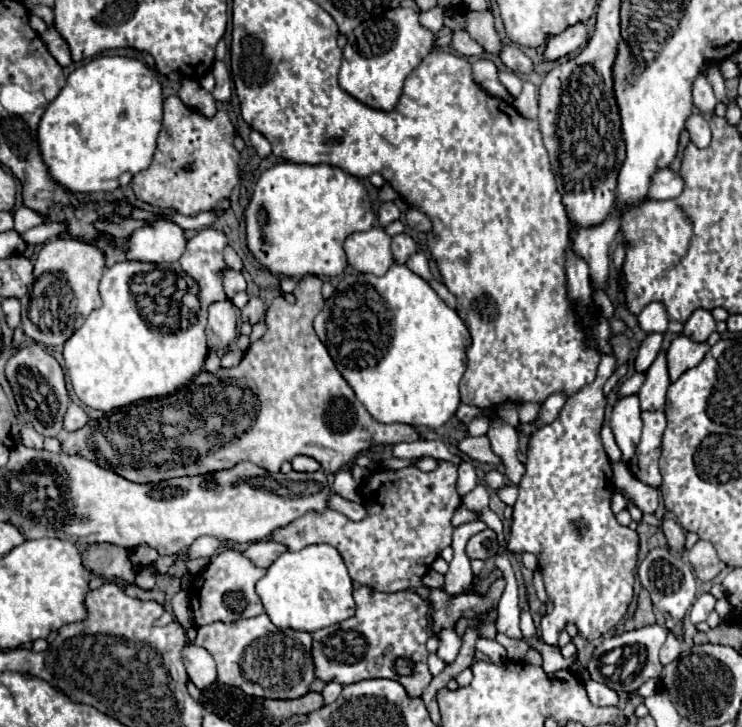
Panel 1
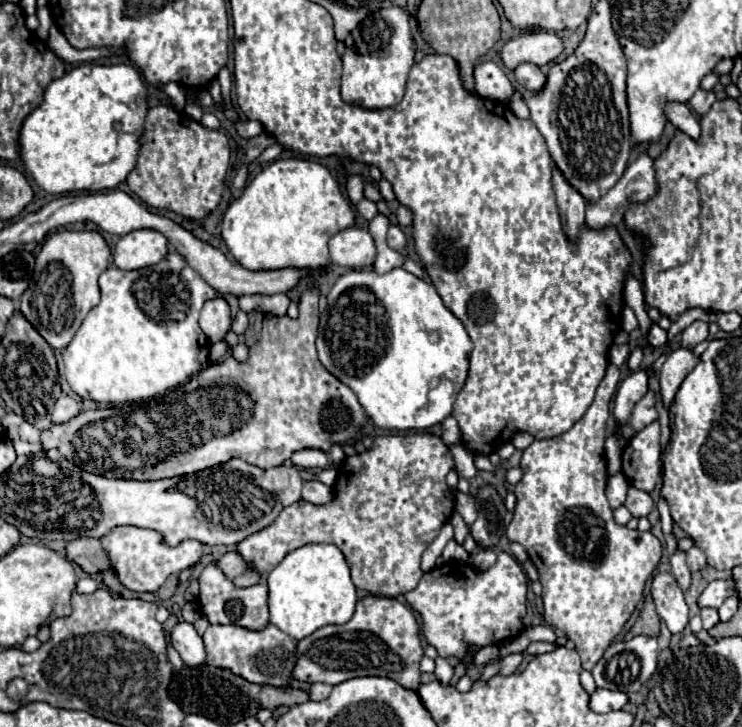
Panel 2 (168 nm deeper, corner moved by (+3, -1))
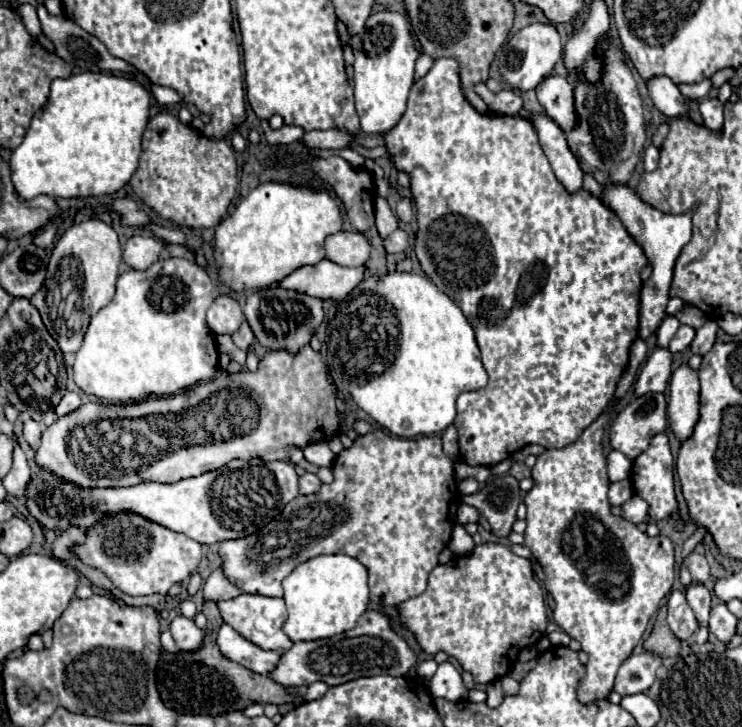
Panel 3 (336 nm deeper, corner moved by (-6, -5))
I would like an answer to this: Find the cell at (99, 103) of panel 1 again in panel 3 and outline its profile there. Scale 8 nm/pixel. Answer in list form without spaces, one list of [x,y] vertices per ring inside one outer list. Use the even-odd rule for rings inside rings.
[[[84,71],[66,79],[56,79],[42,111],[32,117],[24,141],[12,149],[10,171],[12,181],[22,199],[38,195],[50,197],[100,197],[122,189],[134,175],[140,159],[140,141],[148,123],[150,93],[134,79],[116,77],[110,73]]]

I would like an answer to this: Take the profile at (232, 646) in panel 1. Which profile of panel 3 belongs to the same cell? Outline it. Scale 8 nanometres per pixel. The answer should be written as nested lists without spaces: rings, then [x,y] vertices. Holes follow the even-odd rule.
[[[224,623],[218,631],[218,647],[224,653],[224,657],[244,665],[250,671],[256,673],[270,673],[272,667],[276,667],[280,653],[278,651],[264,651],[260,647],[256,647],[254,643],[250,643],[248,639],[244,639],[240,633],[236,633],[228,623]]]

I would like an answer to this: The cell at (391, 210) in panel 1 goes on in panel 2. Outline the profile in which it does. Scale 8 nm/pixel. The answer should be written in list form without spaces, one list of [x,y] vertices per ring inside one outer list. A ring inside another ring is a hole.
[[[361,199],[359,203],[357,203],[357,211],[367,219],[367,221],[371,221],[379,211],[377,211],[377,205],[373,203],[373,201],[367,201],[367,199]]]

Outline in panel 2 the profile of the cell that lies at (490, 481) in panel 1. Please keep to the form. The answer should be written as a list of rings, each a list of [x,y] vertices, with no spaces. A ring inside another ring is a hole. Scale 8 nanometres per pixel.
[[[453,445],[453,447],[451,447],[451,453],[453,453],[453,457],[455,457],[455,469],[457,469],[463,477],[471,479],[473,475],[477,475],[477,469],[475,469],[475,465],[473,465],[471,453],[469,453],[463,445]]]

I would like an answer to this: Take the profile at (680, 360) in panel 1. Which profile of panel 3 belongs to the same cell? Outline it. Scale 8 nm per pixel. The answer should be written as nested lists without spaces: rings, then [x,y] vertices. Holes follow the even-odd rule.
[[[688,365],[678,367],[670,379],[668,421],[678,441],[686,441],[700,417],[700,383],[698,373]]]

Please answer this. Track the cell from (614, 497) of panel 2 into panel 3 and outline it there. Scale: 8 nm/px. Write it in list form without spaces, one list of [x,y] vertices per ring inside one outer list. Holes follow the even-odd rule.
[[[628,479],[612,483],[612,485],[610,485],[610,491],[608,491],[610,505],[622,505],[622,503],[628,501],[632,495],[634,495],[634,491],[632,491],[632,483],[630,483]]]

